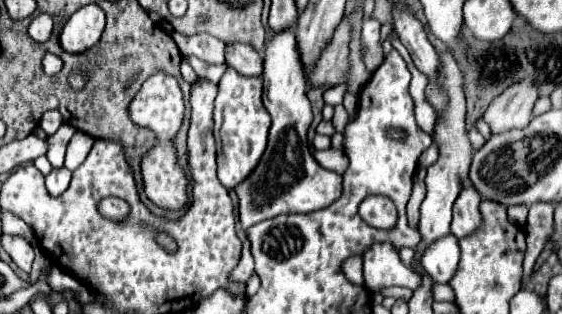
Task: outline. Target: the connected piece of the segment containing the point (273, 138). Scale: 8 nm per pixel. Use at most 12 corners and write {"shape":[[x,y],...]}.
{"shape":[[295,31],[265,51],[269,143],[235,187],[241,227],[341,195],[315,161]]}

